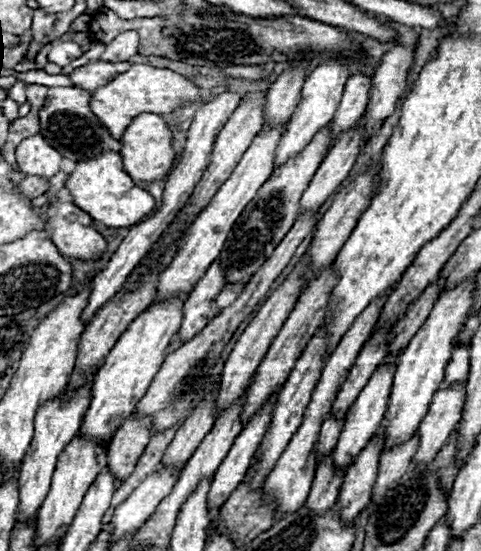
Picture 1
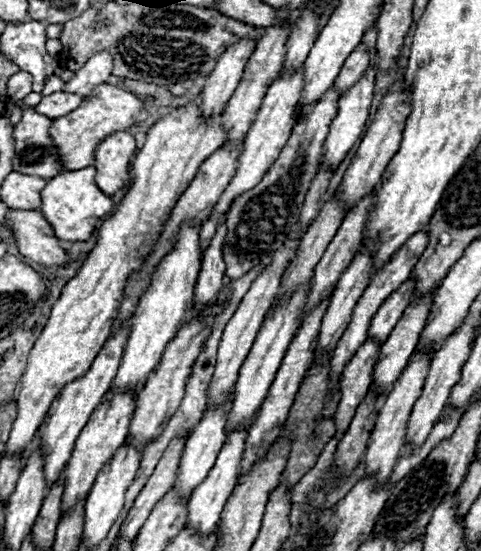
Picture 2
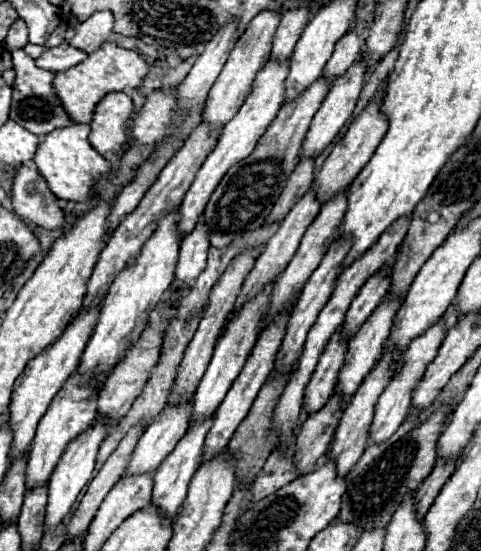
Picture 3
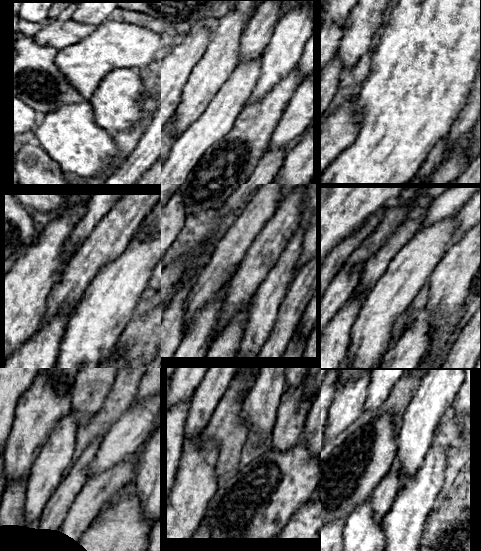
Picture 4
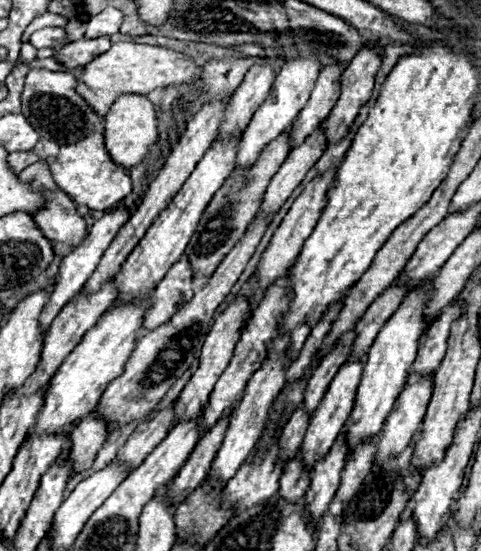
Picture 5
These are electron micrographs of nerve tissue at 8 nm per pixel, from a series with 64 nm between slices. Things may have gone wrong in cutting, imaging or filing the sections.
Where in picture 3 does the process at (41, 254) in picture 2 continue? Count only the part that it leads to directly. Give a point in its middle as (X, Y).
(32, 202)

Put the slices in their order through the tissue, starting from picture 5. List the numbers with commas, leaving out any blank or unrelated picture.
5, 1, 4, 3, 2

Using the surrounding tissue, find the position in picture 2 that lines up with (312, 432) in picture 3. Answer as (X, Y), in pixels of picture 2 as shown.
(337, 460)

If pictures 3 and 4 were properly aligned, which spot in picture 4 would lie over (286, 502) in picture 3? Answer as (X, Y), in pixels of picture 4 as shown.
(271, 469)

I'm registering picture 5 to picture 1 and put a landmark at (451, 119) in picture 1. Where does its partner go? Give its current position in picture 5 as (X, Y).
(426, 106)

